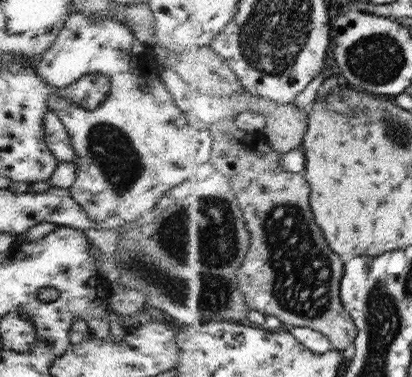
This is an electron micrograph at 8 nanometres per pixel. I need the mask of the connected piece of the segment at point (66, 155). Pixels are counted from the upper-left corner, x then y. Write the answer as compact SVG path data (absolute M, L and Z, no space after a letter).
M52 108L45 113L43 124L47 146L57 158L58 163L73 162L76 155L69 133Z

